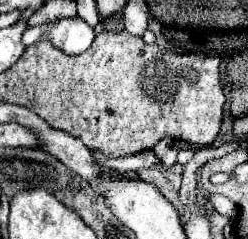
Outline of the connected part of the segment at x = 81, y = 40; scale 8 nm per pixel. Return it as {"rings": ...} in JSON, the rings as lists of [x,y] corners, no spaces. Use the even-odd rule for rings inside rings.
{"rings":[[[79,16],[61,18],[39,26],[29,26],[23,34],[23,44],[31,46],[39,40],[49,40],[65,54],[81,54],[85,52],[95,38],[95,30]]]}

